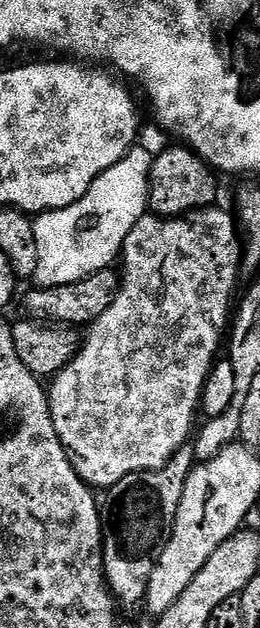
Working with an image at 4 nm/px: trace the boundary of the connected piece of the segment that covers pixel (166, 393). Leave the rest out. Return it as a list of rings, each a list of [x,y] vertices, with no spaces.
[[[219,209],[192,210],[190,214],[184,214],[182,218],[145,216],[141,220],[137,220],[133,232],[129,232],[123,245],[121,285],[113,304],[109,304],[109,312],[105,312],[105,316],[101,316],[96,322],[91,323],[75,359],[61,373],[50,379],[49,397],[53,428],[57,428],[57,436],[64,448],[67,449],[67,453],[71,455],[71,463],[81,476],[81,480],[92,488],[100,488],[99,486],[110,488],[116,486],[121,480],[125,480],[125,476],[133,476],[137,472],[146,470],[159,470],[182,446],[188,445],[189,439],[196,429],[195,414],[197,418],[201,410],[205,380],[211,374],[211,367],[220,357],[219,345],[221,347],[224,345],[229,323],[233,318],[231,297],[235,294],[235,285],[241,282],[241,259],[243,257],[241,235],[237,229],[236,219],[228,211],[227,215],[225,211]]]

